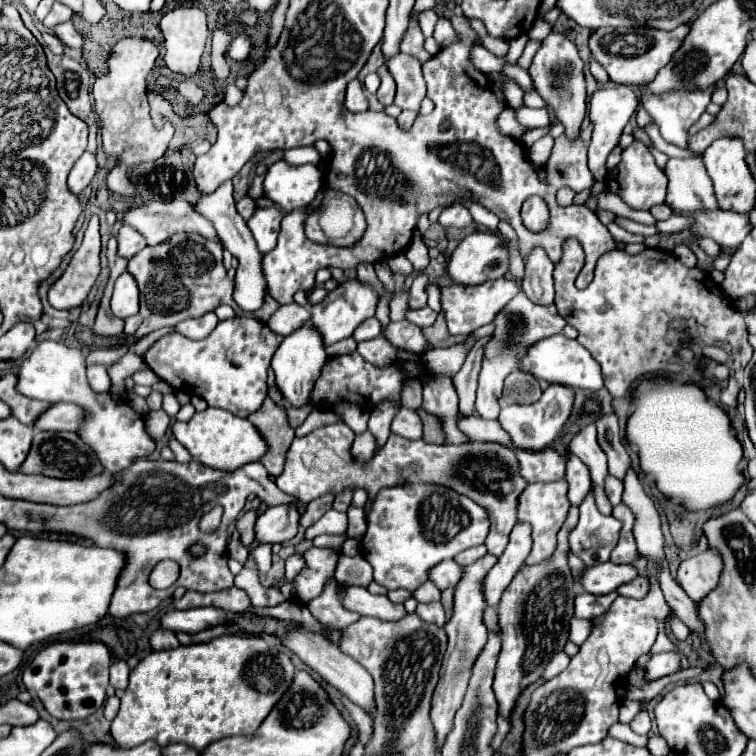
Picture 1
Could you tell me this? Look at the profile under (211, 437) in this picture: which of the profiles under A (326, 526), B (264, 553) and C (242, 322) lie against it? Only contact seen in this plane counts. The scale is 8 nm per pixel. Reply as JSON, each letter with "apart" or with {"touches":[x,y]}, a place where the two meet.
{"A":"apart","B":"apart","C":{"touches":[228,411]}}

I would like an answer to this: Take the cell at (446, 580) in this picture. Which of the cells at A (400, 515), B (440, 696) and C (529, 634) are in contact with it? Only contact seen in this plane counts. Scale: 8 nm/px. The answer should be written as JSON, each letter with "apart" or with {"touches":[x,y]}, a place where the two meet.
{"A":{"touches":[438,563]},"B":{"touches":[461,577]},"C":"apart"}

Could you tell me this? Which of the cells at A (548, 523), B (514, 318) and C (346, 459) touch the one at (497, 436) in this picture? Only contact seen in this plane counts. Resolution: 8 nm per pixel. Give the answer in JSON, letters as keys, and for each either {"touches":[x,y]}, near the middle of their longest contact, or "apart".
{"A":"apart","B":{"touches":[488,419]},"C":{"touches":[496,443]}}

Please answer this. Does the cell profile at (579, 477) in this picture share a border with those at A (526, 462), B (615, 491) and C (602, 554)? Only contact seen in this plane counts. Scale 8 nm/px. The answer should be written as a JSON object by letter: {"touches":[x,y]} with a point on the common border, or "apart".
{"A":{"touches":[565,469]},"B":"apart","C":{"touches":[584,498]}}

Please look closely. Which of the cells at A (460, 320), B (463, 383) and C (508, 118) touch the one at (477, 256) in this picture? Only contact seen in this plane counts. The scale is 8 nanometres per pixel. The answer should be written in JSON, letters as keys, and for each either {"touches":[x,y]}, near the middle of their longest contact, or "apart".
{"A":{"touches":[483,281]},"B":"apart","C":"apart"}

